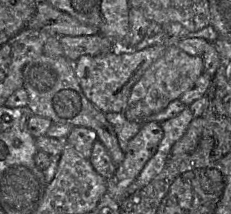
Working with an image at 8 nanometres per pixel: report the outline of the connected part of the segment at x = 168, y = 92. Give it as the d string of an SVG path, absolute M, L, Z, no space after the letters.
M169 46L133 85L123 111L125 117L130 121L143 123L147 117L162 111L170 102L179 99L193 86L203 71L202 56L189 55L177 46Z

